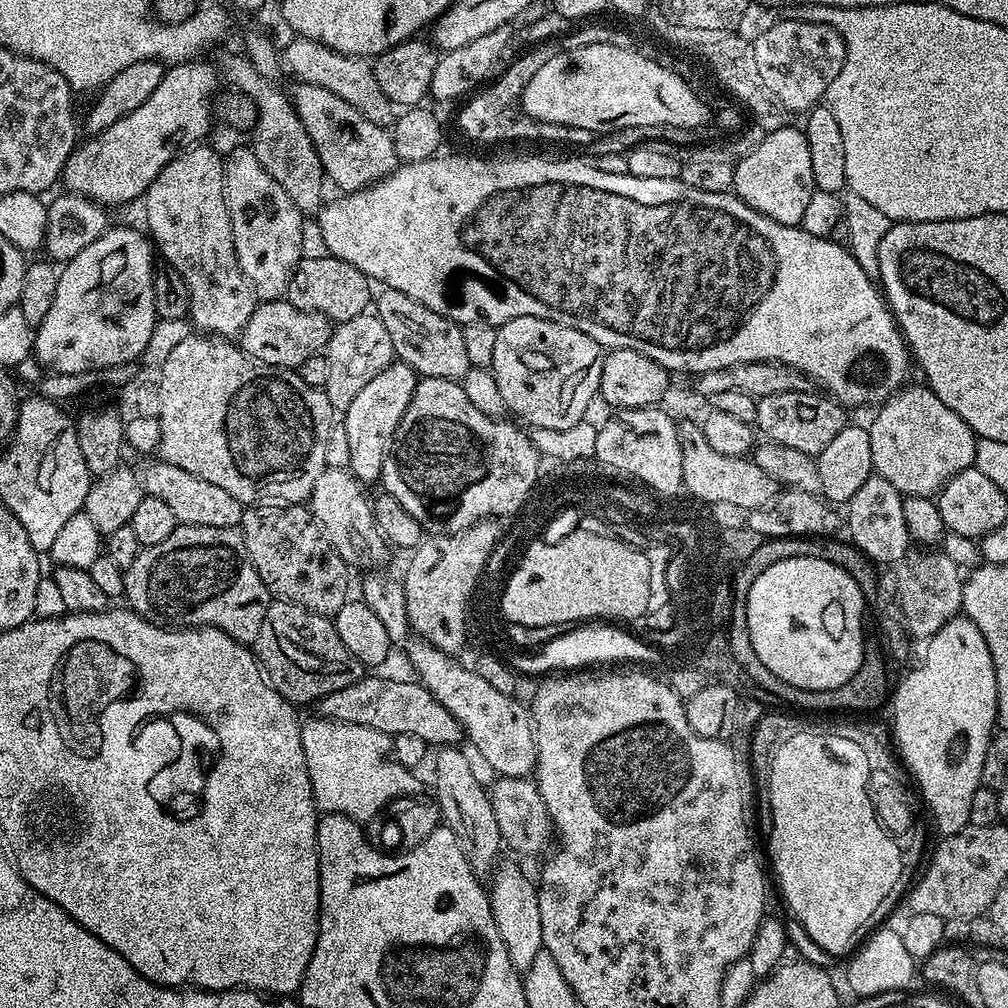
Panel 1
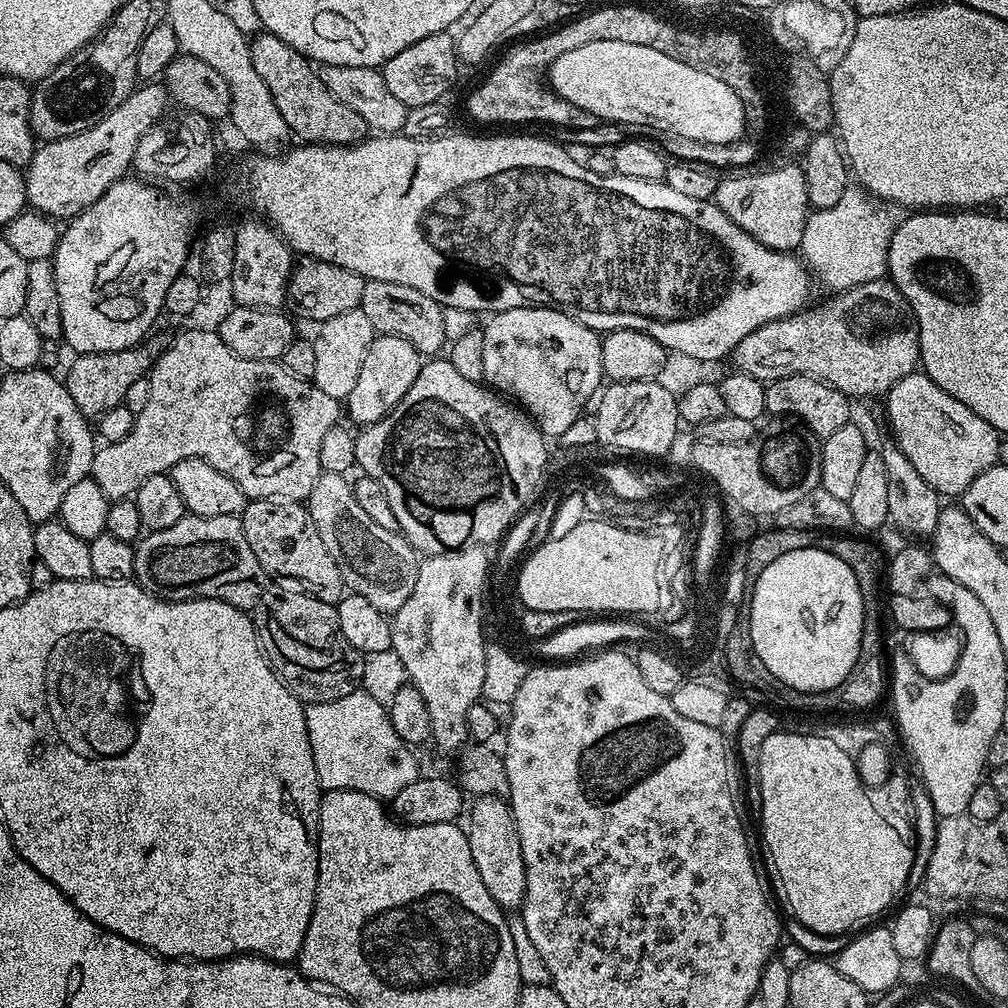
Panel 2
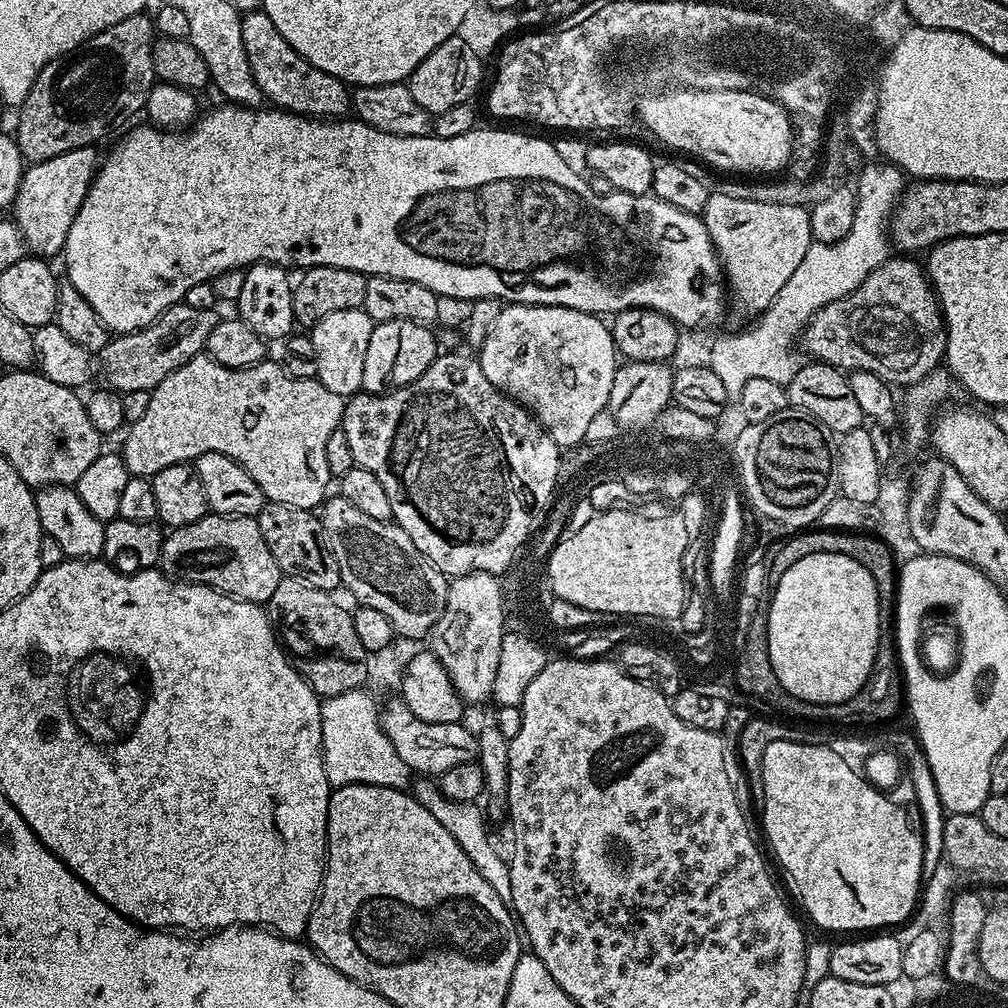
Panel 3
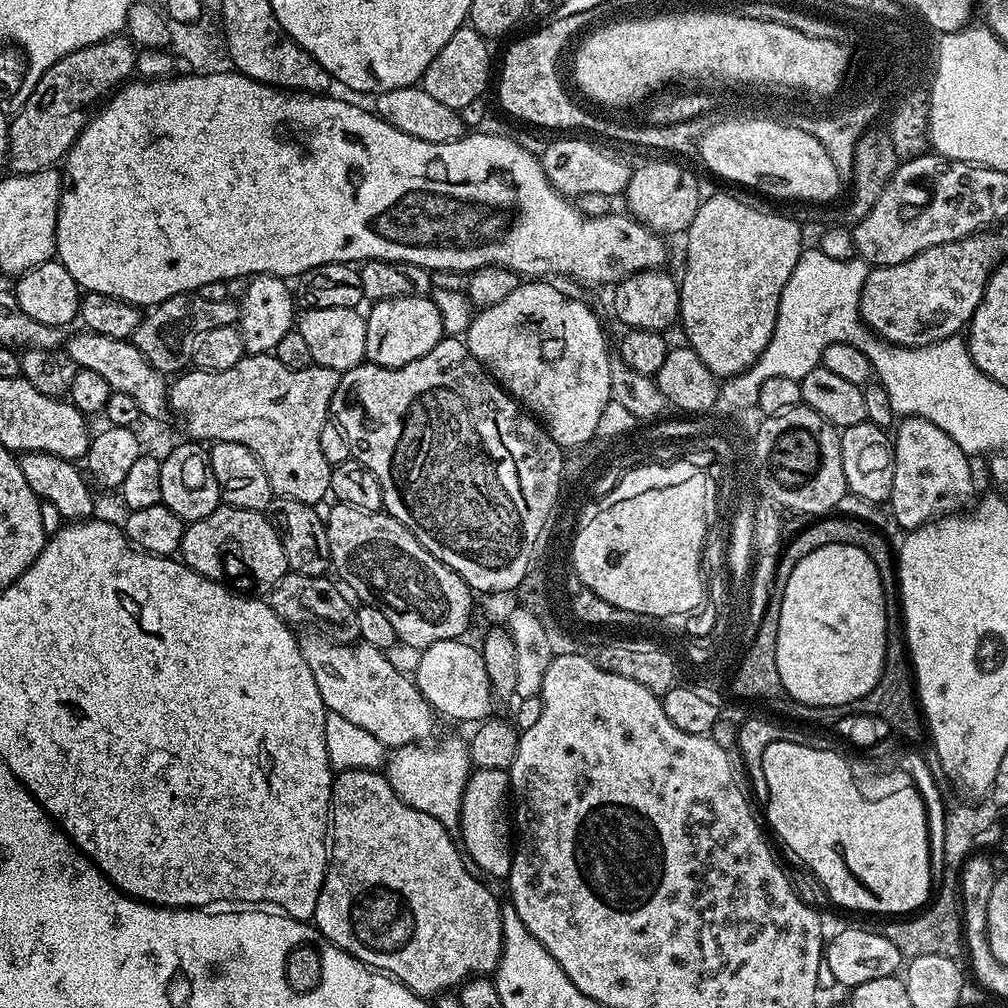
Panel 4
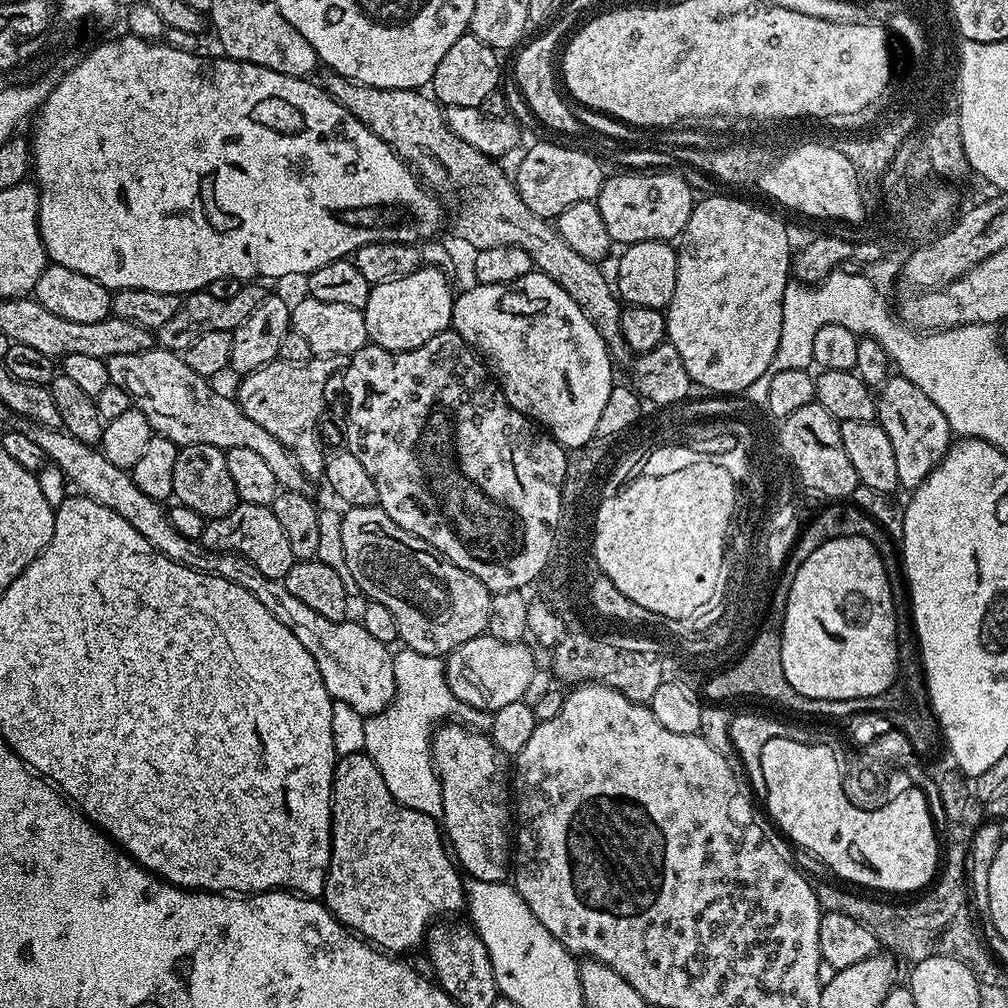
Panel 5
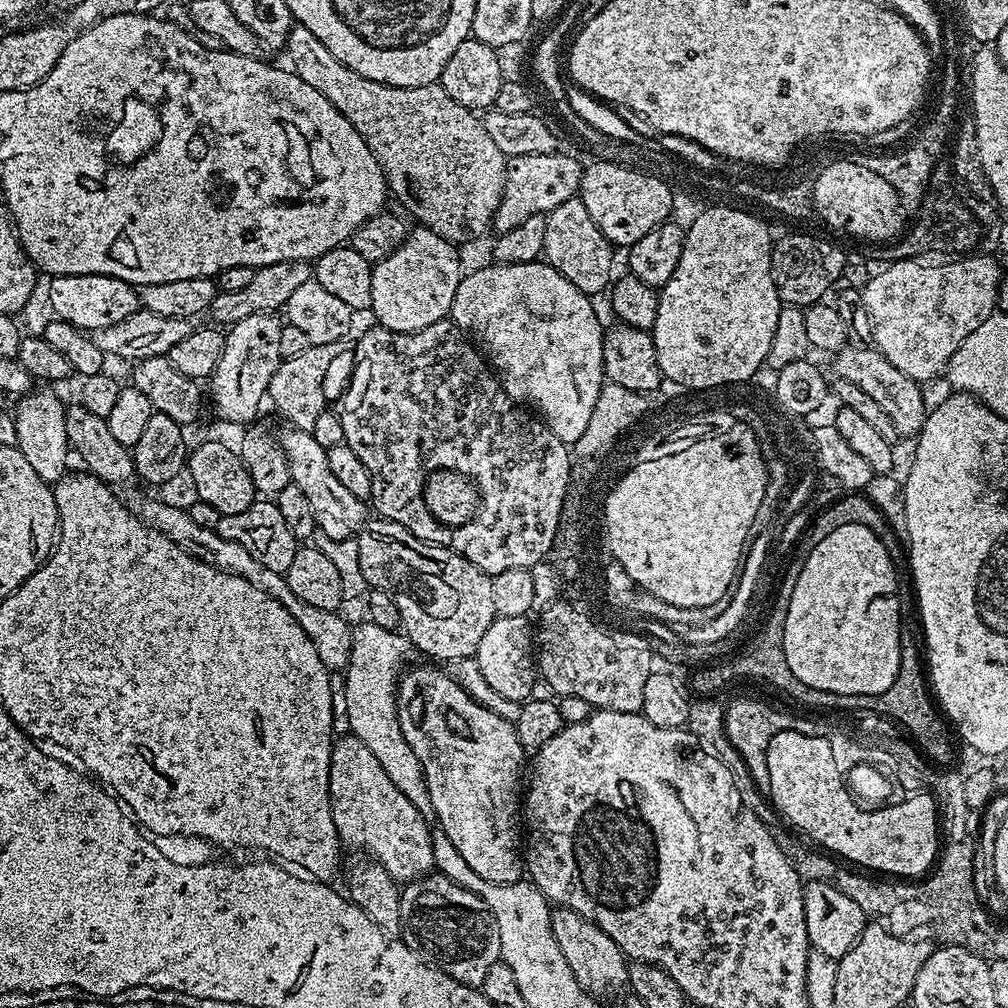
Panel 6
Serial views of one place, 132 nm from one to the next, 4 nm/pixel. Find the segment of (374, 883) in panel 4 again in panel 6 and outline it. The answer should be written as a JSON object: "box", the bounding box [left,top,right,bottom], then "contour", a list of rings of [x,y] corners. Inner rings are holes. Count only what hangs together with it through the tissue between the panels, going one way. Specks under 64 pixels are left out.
{"box":[328,735,434,882],"contour":[[[354,735],[339,737],[330,754],[328,793],[334,826],[345,849],[357,848],[382,865],[396,882],[419,880],[433,871],[434,846],[429,821],[414,810],[406,794],[390,782],[374,753]]]}

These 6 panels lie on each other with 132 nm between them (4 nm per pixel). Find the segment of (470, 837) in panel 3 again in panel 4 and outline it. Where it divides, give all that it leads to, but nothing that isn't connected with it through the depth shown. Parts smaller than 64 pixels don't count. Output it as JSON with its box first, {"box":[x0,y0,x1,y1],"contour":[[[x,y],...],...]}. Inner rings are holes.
{"box":[382,736,470,838],"contour":[[[452,736],[444,740],[440,748],[431,748],[428,742],[407,744],[401,748],[393,748],[387,753],[386,763],[382,769],[387,776],[394,794],[406,802],[414,810],[422,810],[422,814],[430,814],[450,833],[453,838],[460,835],[460,811],[462,810],[462,794],[470,775],[468,745],[462,739]]]}

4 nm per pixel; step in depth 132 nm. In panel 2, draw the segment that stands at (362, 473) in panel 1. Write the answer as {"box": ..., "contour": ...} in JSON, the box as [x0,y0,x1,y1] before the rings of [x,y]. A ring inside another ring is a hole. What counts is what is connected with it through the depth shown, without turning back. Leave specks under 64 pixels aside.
{"box":[346,335,421,426],"contour":[[[377,335],[366,354],[366,362],[362,362],[362,374],[358,374],[358,382],[354,390],[350,390],[346,401],[347,415],[348,412],[352,415],[351,423],[367,426],[387,416],[390,410],[394,410],[394,406],[398,406],[398,402],[402,402],[406,390],[414,386],[421,363],[420,349],[405,336]]]}

